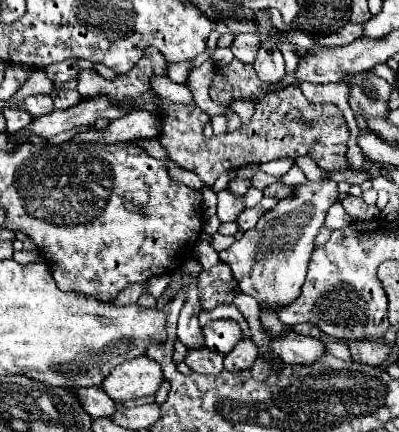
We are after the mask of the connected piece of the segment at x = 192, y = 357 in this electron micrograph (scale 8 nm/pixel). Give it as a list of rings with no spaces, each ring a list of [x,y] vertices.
[[[207,347],[189,349],[184,362],[194,373],[218,375],[224,369],[224,357],[216,355]]]

